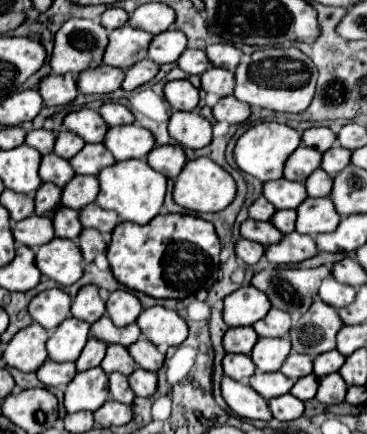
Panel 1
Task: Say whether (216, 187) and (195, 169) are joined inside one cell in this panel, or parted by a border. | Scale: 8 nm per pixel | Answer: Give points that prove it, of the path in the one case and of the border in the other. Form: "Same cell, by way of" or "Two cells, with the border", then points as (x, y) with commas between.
Same cell, by way of (204, 179)

